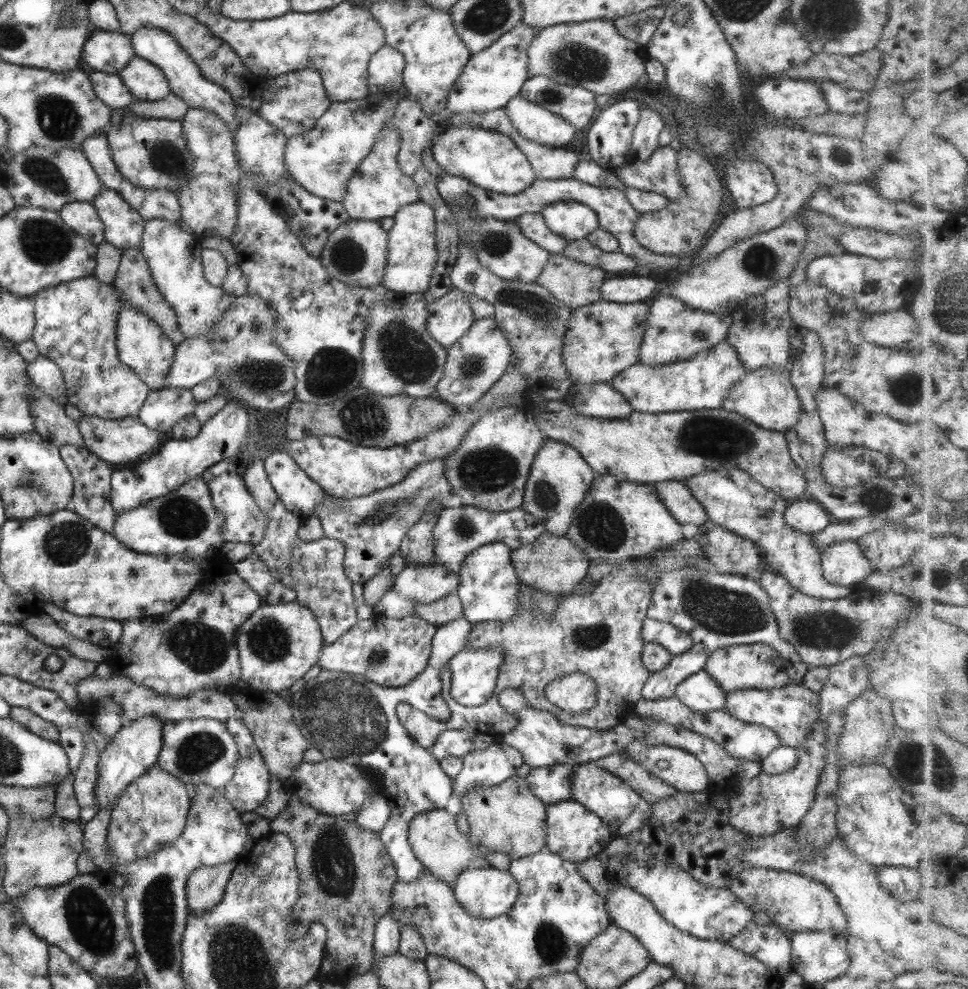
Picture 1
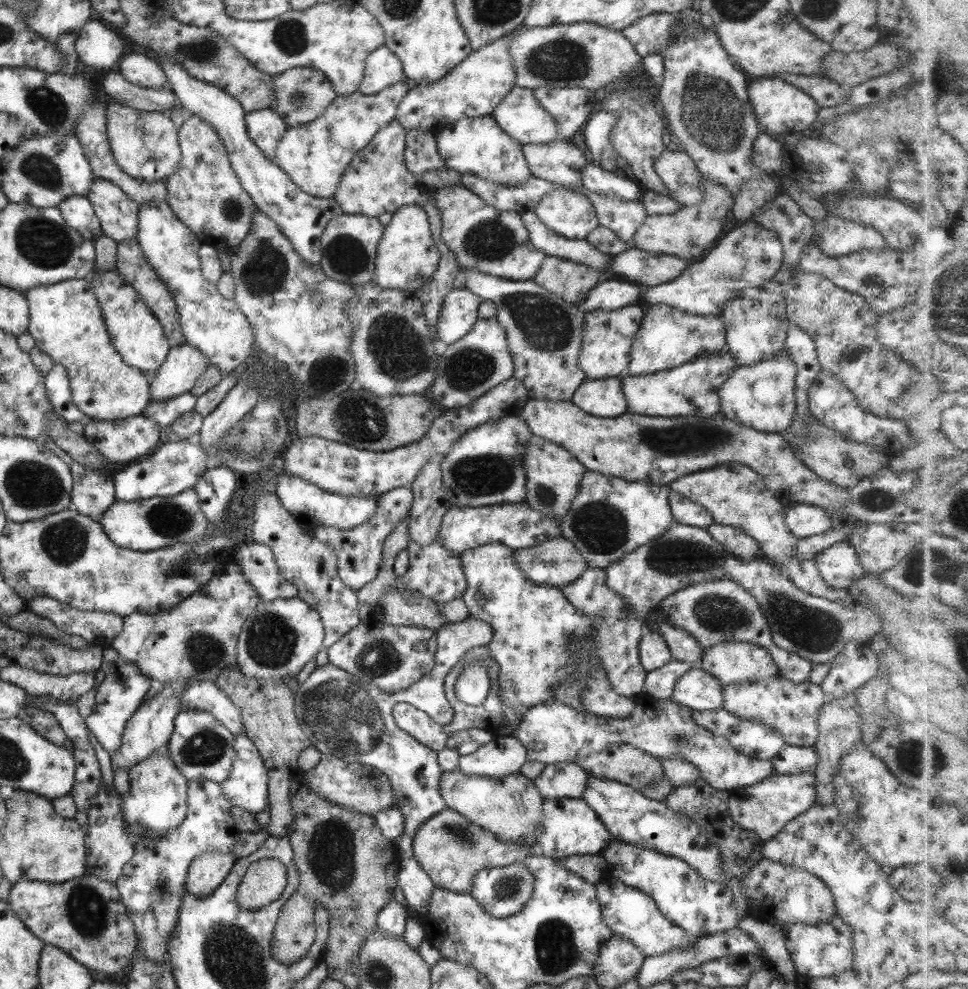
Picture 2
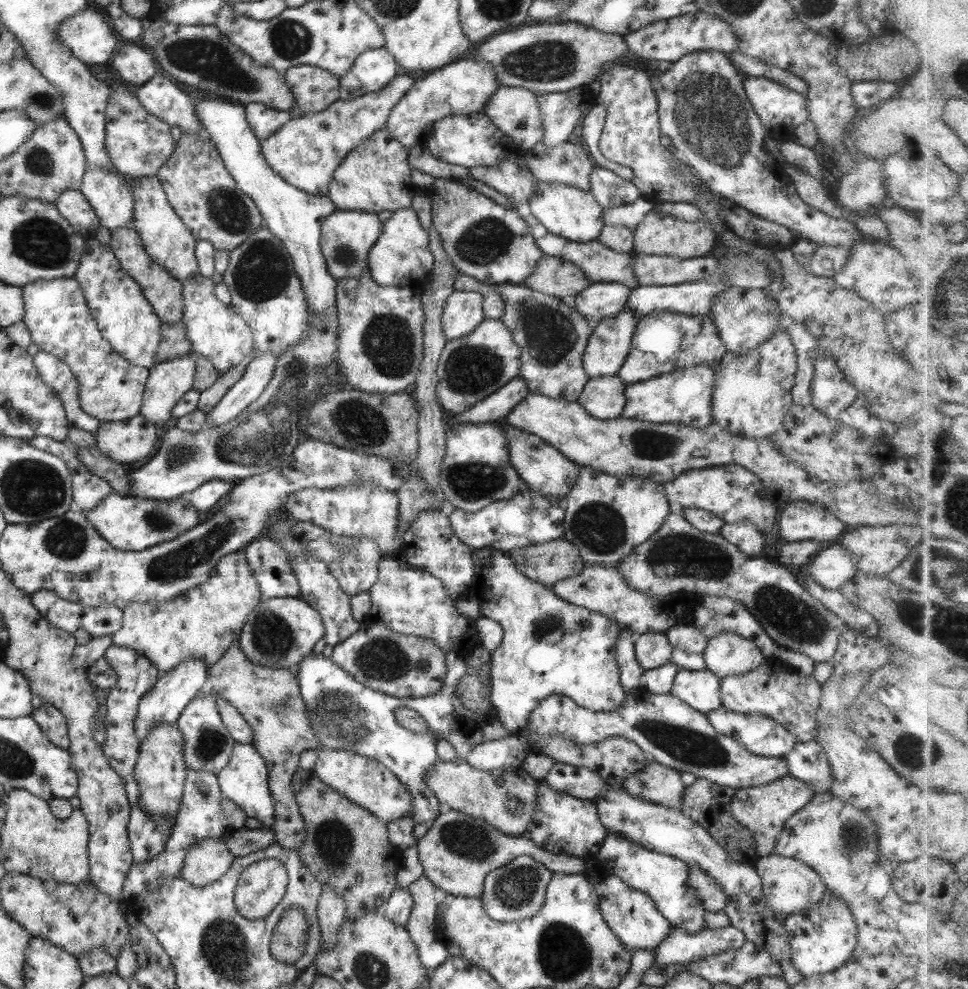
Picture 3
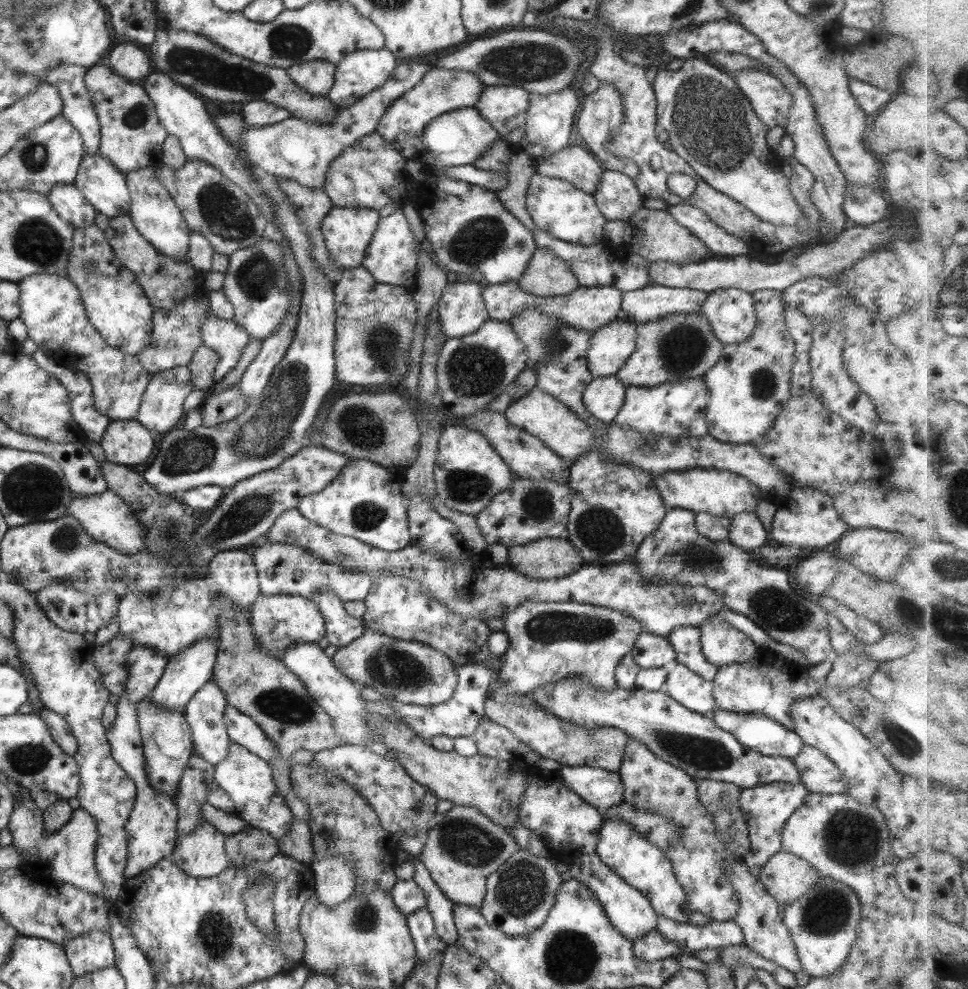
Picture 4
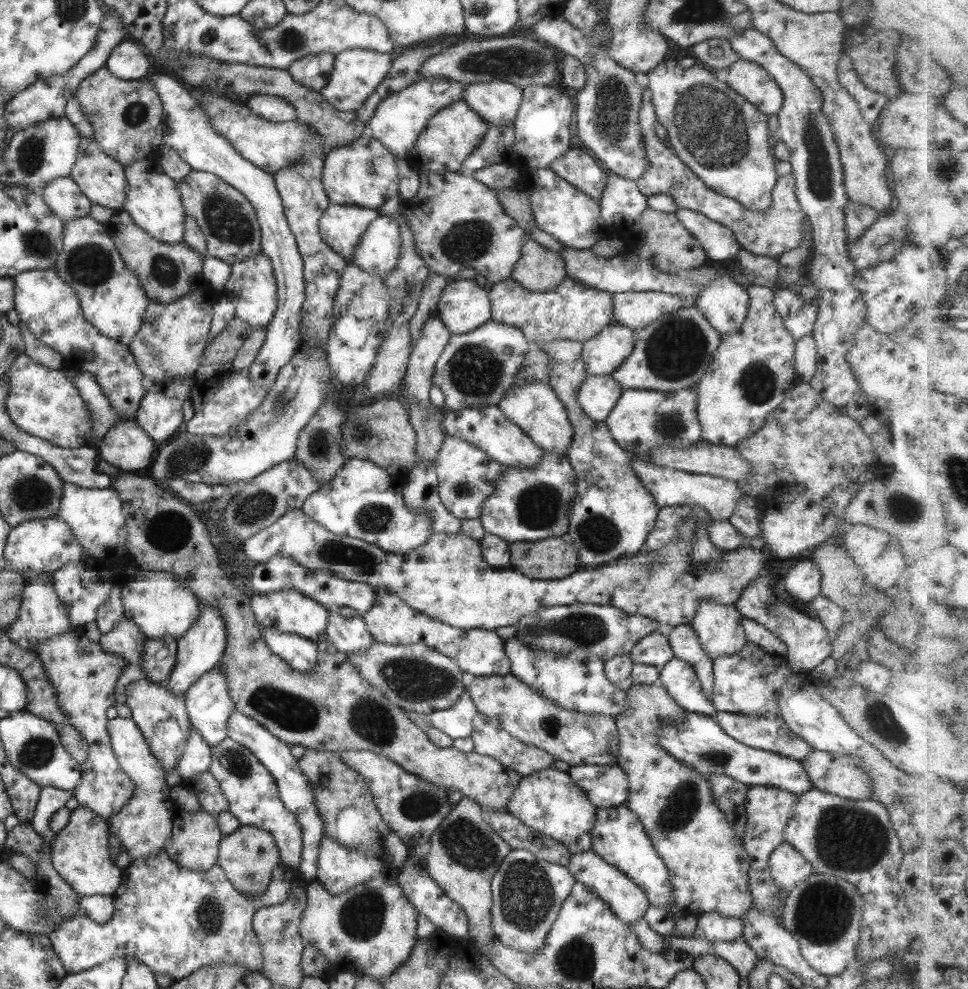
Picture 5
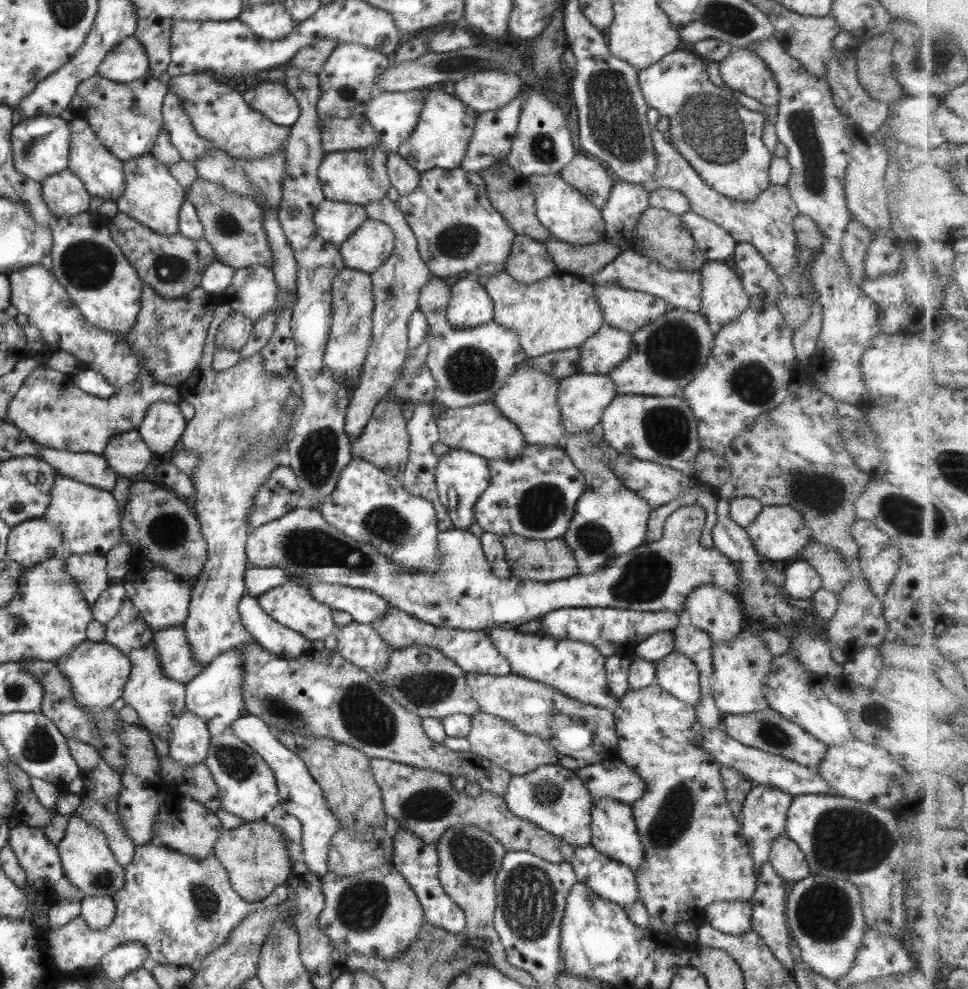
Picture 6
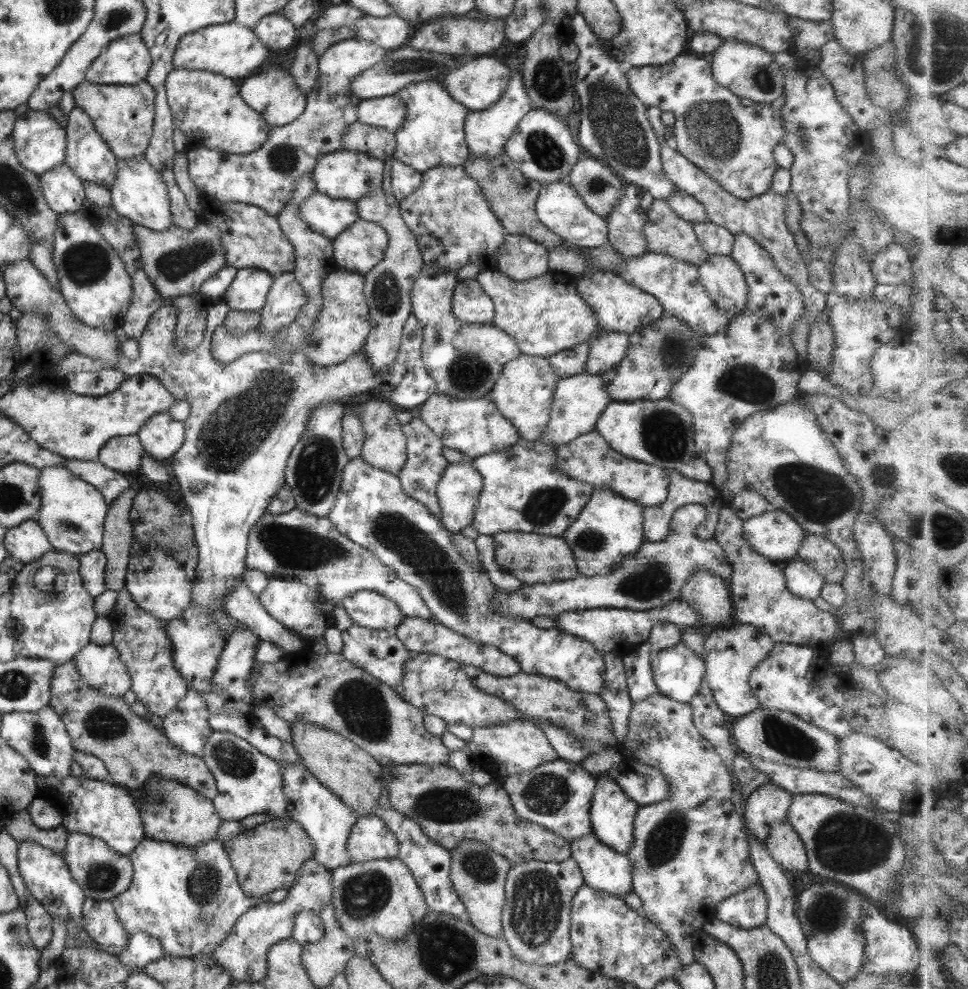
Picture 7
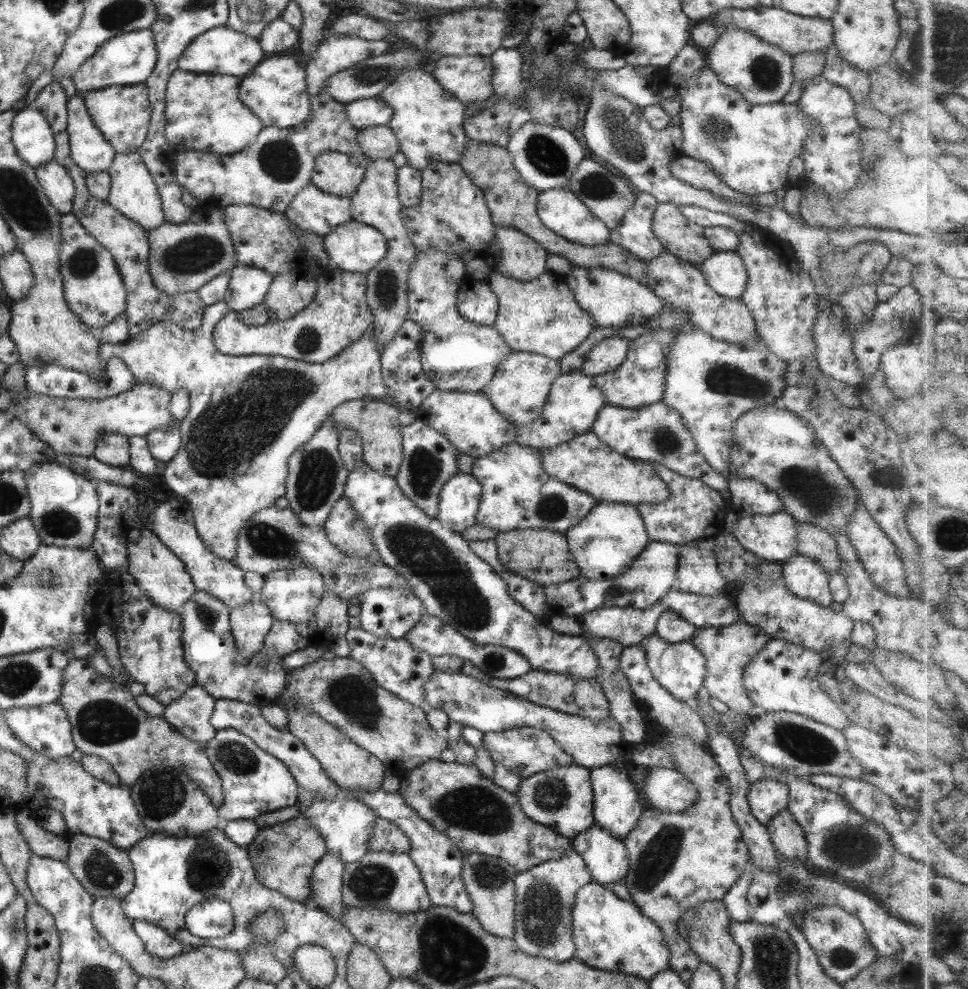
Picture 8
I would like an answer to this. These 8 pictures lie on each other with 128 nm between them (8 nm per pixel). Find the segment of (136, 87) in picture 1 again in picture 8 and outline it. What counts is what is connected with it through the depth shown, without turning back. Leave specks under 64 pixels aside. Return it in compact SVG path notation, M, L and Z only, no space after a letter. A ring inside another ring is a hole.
M149 28L133 30L101 43L95 53L75 69L70 79L79 95L94 89L144 83L153 70L156 56L153 33Z

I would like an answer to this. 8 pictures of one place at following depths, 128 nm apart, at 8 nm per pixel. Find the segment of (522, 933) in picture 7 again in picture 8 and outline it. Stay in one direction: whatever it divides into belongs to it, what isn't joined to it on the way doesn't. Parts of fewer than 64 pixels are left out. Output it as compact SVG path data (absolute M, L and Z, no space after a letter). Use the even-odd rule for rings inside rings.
M572 849L567 850L559 859L548 860L533 866L513 878L513 901L515 901L513 942L523 953L543 957L563 963L574 956L572 941L573 902L577 889L590 882L585 861Z

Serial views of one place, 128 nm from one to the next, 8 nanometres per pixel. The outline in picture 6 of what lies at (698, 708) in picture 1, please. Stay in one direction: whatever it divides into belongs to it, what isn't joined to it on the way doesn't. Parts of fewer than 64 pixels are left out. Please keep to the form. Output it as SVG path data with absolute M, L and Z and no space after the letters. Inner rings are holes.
M673 651L655 662L655 684L677 700L695 706L700 699L701 688L695 665L685 655Z

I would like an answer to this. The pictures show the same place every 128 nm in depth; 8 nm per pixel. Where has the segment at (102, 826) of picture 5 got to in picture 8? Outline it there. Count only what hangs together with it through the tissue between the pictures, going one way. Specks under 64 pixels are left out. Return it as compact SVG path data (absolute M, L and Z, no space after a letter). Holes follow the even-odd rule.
M75 834L68 842L66 865L81 886L93 897L120 899L133 888L134 872L127 851L114 848L109 842Z

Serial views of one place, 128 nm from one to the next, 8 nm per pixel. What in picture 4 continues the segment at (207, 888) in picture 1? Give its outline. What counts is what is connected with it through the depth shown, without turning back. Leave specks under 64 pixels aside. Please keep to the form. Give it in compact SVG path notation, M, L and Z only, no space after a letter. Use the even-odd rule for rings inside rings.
M200 822L189 834L176 840L168 858L194 879L215 876L229 867L224 838L209 823Z

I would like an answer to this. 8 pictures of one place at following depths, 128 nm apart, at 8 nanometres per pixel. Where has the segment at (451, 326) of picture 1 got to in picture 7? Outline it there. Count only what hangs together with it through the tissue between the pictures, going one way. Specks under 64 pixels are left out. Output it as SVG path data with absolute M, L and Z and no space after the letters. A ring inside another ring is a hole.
M472 278L458 280L450 300L451 316L460 323L492 323L494 307L481 285Z

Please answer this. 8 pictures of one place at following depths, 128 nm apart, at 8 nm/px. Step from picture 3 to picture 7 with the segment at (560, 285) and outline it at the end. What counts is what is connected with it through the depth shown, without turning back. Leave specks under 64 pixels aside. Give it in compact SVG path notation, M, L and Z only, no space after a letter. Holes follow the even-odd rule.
M505 232L495 269L514 281L541 276L549 270L548 251L529 237Z

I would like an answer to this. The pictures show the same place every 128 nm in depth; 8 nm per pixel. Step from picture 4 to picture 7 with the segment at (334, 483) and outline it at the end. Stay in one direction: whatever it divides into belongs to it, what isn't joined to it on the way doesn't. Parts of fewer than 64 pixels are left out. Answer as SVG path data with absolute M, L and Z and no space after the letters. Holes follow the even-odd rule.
M360 456L348 459L347 464L343 466L339 492L333 506L327 512L327 518L337 532L347 537L353 544L369 550L381 564L393 569L397 578L415 588L425 606L429 608L433 622L442 624L461 636L477 640L482 645L493 645L507 656L513 657L519 663L519 670L525 674L547 676L581 693L599 694L605 691L602 654L598 653L592 644L561 632L557 628L543 630L533 626L527 619L513 615L505 616L491 609L494 584L482 568L475 568L461 559L461 555L451 544L451 533L445 530L440 520L425 508L425 504L419 504L417 500L413 500L403 492L397 476L373 468Z

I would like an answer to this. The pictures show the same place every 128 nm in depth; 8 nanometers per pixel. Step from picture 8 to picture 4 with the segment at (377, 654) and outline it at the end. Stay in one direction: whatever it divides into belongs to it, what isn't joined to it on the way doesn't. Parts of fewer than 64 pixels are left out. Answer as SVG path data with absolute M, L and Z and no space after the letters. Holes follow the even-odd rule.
M317 588L312 600L325 621L324 637L329 645L343 648L363 634L363 620L349 616L343 608L343 600L335 596L335 592Z

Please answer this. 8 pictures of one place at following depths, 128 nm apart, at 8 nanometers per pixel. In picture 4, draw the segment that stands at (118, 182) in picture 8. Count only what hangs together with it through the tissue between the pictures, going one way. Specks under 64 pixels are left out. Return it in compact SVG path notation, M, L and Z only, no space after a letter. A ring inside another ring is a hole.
M157 165L138 168L124 174L127 190L129 191L128 215L137 232L146 240L159 254L173 259L187 259L190 230L182 221L181 213L177 205L173 203L171 195L161 185L156 177Z

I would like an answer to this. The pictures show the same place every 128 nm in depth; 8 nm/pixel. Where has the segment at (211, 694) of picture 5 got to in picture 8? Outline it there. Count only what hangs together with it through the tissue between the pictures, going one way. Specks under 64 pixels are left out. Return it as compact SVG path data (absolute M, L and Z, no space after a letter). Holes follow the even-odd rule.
M255 595L249 603L233 607L228 615L237 657L247 659L257 654L257 651L263 647L265 635L274 621L269 609L265 608L258 595Z

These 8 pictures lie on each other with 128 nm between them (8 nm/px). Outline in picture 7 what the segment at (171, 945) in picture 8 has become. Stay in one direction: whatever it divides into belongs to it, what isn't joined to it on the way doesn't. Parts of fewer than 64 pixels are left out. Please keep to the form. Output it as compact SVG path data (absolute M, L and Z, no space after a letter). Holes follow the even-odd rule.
M137 931L127 936L125 948L115 955L115 959L132 972L135 968L143 967L163 957L163 948L157 939L149 934Z

